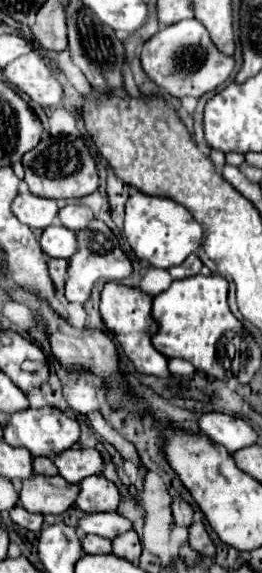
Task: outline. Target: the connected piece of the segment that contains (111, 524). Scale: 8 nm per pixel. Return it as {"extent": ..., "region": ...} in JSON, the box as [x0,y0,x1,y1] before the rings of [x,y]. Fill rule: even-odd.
{"extent":[78,513,132,539],"region":[[[90,513],[84,519],[80,519],[78,527],[84,533],[96,533],[100,537],[114,539],[116,535],[122,535],[124,531],[130,531],[132,523],[118,513]]]}

